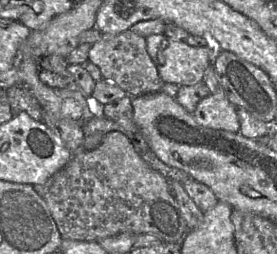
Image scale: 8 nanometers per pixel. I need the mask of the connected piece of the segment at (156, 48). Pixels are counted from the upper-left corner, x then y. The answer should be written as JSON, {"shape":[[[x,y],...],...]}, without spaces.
{"shape":[[[165,34],[145,39],[148,54],[165,83],[195,85],[203,81],[207,67],[214,65],[214,46],[194,47]]]}

